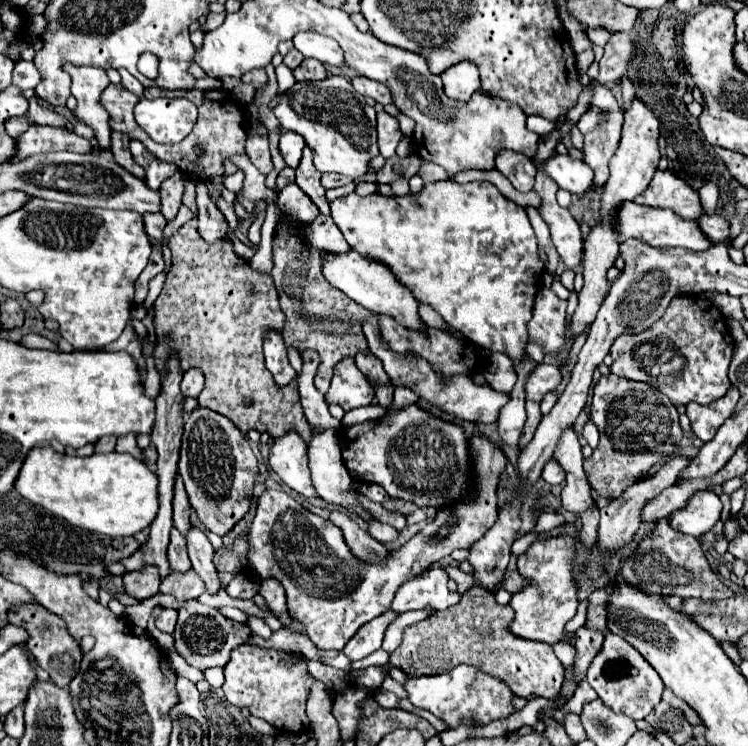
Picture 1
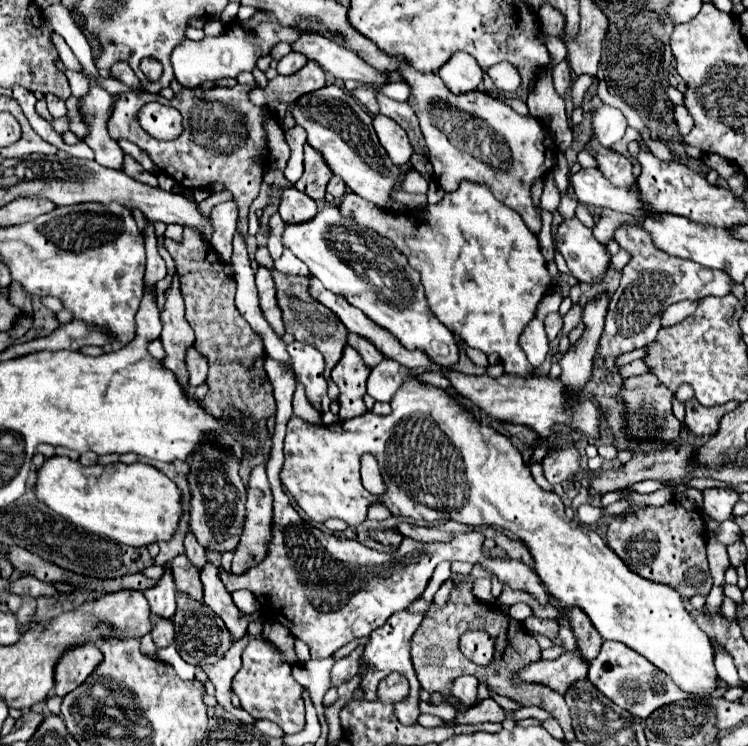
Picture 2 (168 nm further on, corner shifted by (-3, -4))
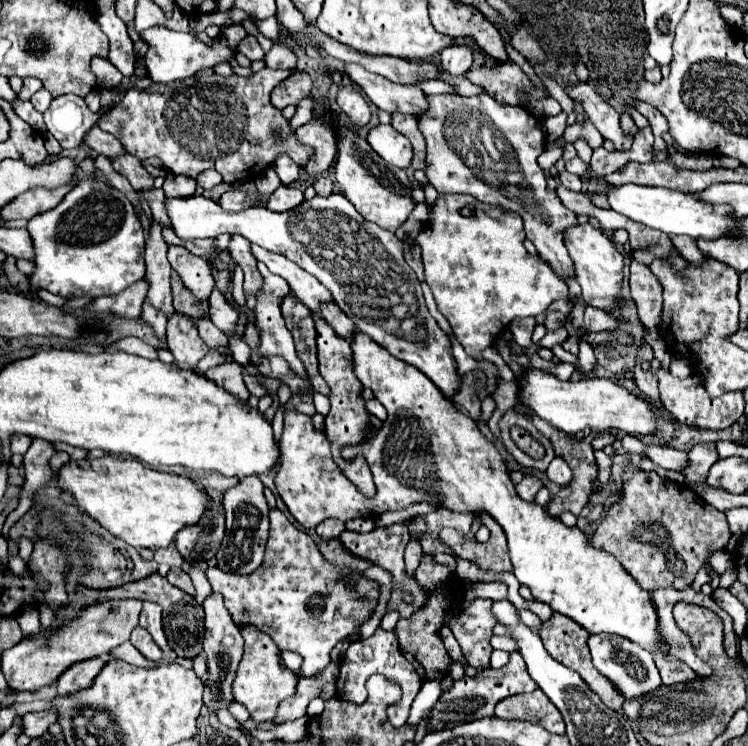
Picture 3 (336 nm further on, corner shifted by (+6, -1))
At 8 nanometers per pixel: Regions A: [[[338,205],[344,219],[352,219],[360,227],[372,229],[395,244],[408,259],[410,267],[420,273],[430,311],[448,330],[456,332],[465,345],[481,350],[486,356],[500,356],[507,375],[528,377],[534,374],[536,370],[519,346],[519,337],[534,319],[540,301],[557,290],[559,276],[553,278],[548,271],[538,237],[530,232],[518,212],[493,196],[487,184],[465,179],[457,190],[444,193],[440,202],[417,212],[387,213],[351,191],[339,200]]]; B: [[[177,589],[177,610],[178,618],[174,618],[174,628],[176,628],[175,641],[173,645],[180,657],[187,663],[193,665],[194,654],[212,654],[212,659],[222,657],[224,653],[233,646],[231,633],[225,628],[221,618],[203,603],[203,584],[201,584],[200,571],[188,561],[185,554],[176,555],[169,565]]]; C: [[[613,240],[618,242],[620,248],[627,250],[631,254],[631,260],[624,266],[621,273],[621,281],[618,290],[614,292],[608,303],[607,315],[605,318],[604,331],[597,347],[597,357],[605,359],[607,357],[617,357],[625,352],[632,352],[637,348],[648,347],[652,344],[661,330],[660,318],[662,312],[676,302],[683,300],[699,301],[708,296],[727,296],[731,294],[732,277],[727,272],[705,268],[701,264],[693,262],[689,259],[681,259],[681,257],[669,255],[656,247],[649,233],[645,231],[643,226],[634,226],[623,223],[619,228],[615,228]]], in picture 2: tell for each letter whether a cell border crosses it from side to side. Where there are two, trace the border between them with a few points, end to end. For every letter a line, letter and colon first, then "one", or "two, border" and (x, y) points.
A: one
B: two, border (177, 591), (182, 591), (197, 601), (202, 602)
C: one

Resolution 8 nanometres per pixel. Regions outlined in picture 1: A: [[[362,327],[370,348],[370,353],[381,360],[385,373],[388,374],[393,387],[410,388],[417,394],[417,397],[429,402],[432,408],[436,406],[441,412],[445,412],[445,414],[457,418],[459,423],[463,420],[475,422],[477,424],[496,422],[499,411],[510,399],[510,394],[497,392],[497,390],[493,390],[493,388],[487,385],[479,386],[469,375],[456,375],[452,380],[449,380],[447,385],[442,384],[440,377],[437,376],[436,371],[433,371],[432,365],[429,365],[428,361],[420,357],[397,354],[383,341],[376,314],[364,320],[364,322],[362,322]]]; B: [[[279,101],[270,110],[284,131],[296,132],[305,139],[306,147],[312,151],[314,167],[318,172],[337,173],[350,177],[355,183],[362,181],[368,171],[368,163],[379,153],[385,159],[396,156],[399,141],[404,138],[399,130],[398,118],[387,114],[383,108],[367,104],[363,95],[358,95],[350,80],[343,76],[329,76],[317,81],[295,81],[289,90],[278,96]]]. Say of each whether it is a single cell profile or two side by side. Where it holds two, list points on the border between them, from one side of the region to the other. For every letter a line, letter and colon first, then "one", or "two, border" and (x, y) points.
A: one
B: two, border (377, 108), (375, 111), (375, 128), (377, 146), (380, 152)

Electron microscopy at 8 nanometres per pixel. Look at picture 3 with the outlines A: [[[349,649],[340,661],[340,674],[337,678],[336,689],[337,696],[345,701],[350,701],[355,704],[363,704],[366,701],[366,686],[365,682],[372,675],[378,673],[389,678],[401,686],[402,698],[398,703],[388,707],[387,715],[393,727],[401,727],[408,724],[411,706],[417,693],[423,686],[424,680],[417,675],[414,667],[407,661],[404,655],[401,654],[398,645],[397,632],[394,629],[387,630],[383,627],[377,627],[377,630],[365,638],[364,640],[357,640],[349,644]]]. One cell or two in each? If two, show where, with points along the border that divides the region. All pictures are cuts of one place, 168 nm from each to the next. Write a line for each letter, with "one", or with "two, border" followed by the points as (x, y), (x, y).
A: one

